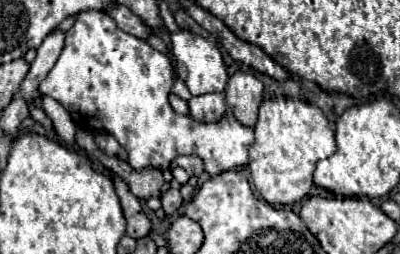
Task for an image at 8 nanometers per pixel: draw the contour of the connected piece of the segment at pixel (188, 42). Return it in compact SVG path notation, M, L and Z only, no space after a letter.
M178 31L170 35L170 45L172 45L172 55L176 59L176 75L186 83L192 95L206 95L206 93L222 93L228 81L226 65L222 61L222 55L214 43L208 39L194 35L190 31Z

